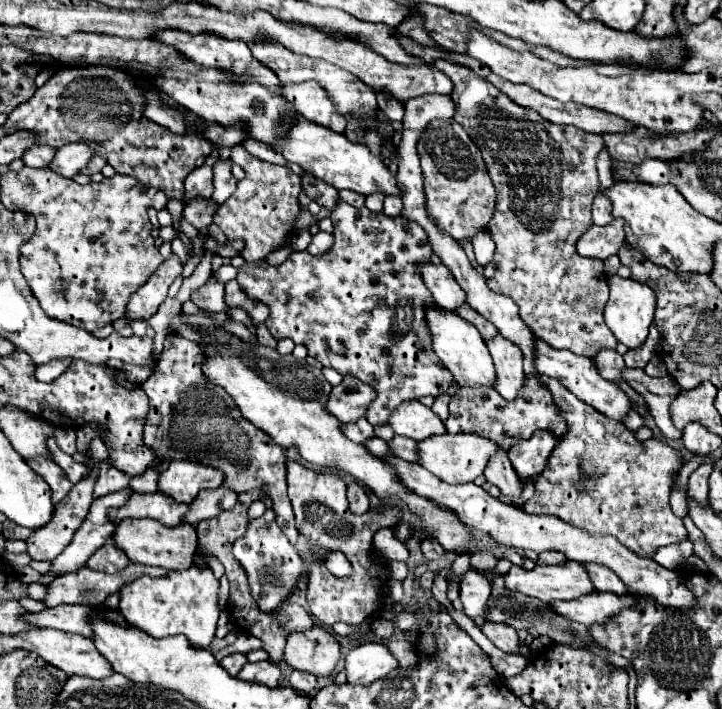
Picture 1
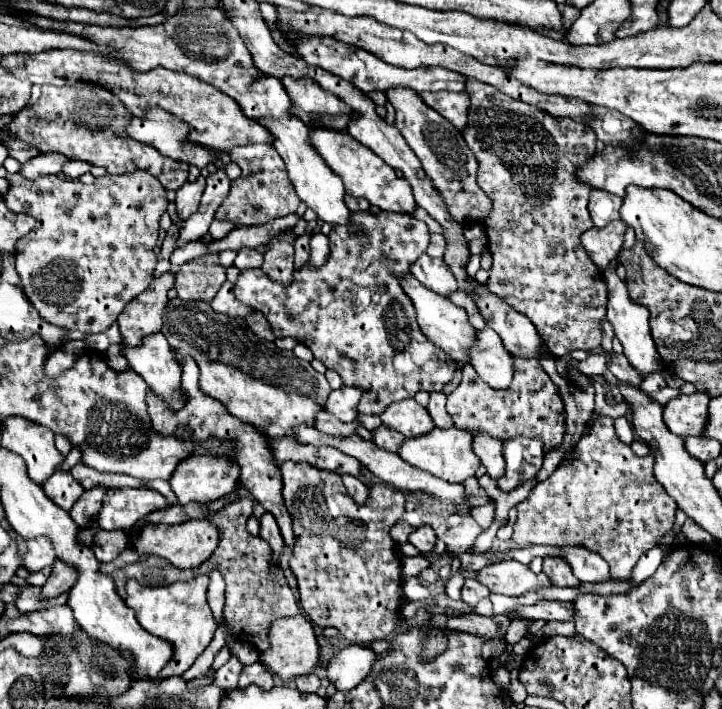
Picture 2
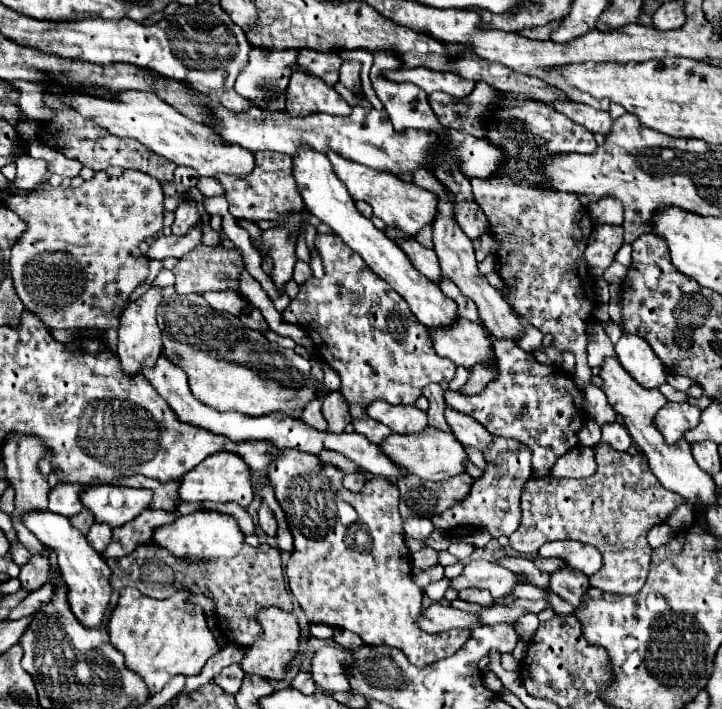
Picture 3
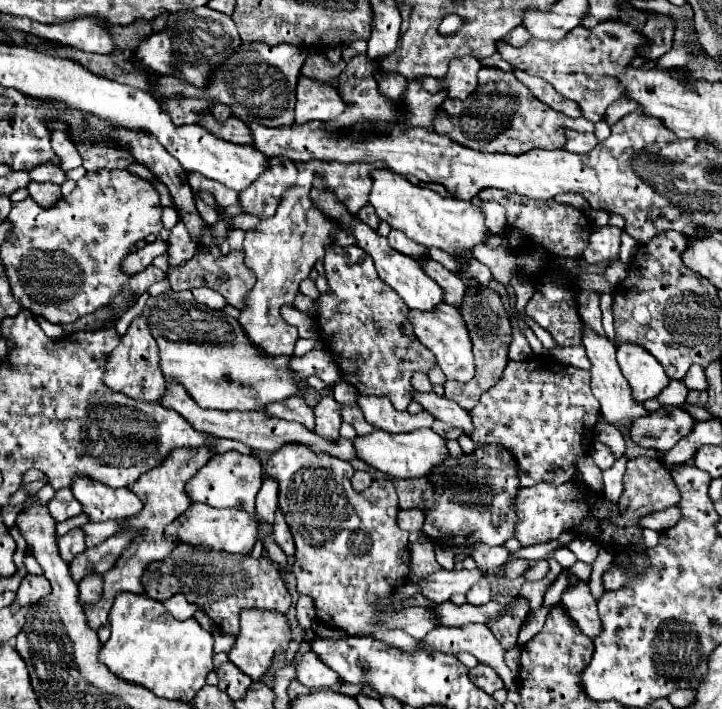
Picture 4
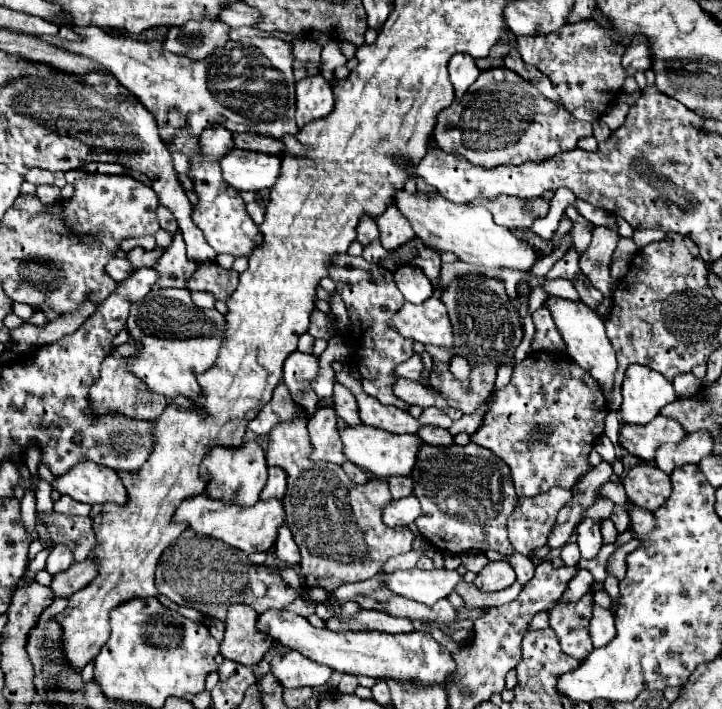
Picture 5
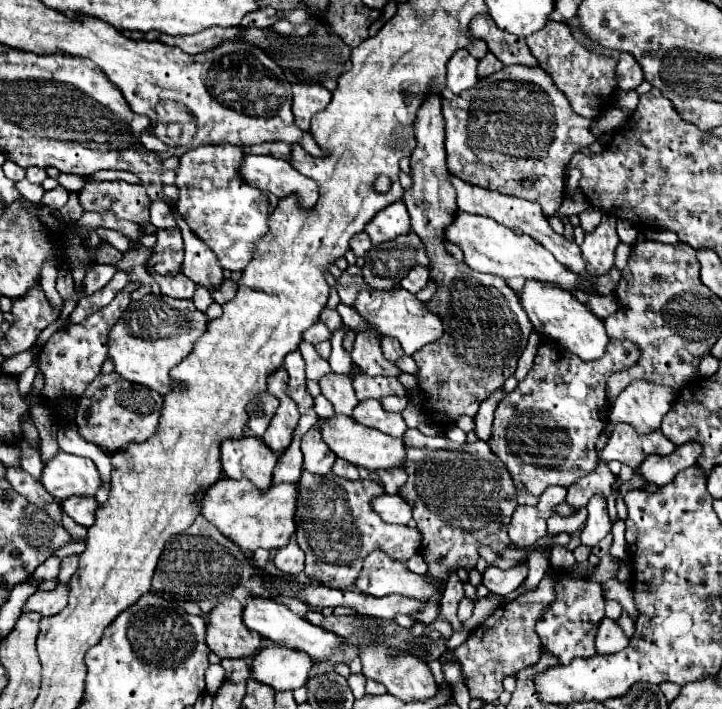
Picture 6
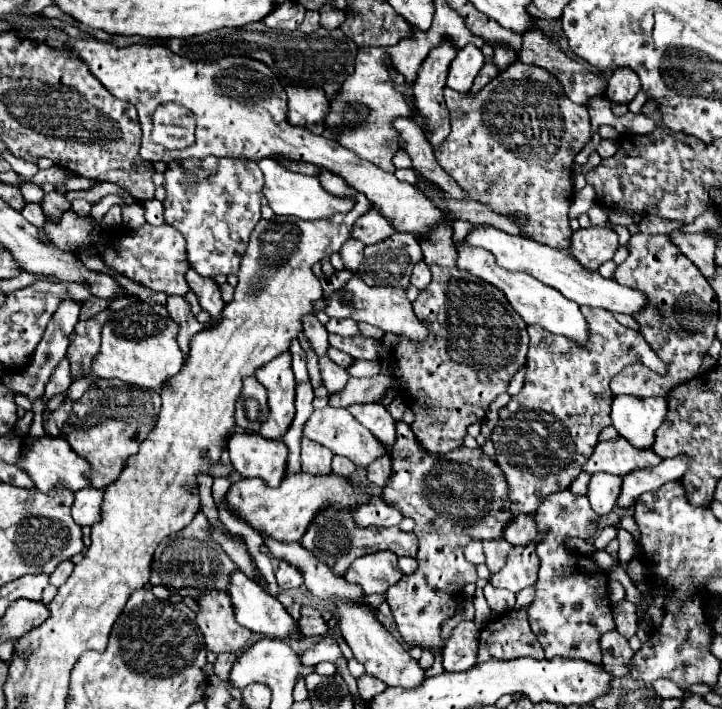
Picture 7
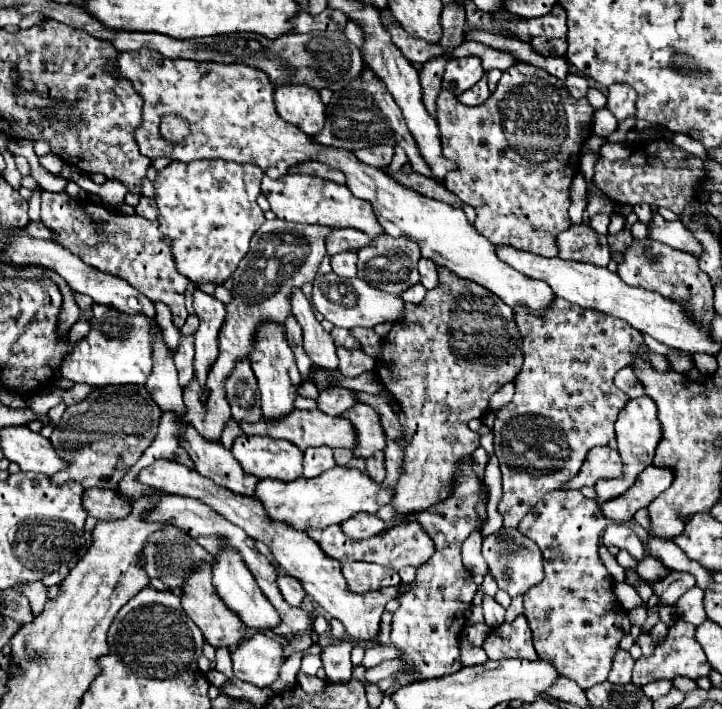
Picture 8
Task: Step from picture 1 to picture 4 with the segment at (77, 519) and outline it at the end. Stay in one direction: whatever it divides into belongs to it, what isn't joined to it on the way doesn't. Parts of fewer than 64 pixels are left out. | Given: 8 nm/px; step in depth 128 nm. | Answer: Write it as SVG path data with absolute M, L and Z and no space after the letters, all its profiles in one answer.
M26 574L16 592L14 606L10 606L10 608L22 608L22 606L36 604L38 600L42 600L42 596L48 596L48 594L50 594L50 582L46 580L46 576Z

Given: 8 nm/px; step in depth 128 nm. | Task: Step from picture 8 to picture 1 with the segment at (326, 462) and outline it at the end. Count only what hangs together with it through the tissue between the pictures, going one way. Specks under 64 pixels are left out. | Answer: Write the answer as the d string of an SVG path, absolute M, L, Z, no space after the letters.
M344 376L342 384L332 388L326 408L340 422L354 422L366 414L370 400L374 400L374 390L368 384L362 384L358 378Z

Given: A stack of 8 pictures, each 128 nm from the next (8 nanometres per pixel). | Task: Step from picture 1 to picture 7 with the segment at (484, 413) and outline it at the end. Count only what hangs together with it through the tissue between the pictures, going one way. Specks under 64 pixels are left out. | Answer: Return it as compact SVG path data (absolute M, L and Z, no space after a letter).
M582 308L582 314L590 328L586 348L578 348L566 336L528 326L530 350L524 386L500 410L498 426L490 438L496 446L496 464L508 482L512 520L520 514L534 514L548 494L570 488L582 472L584 462L594 452L594 444L598 444L600 432L610 426L614 394L608 384L612 376L636 362L666 374L666 364L658 360L640 332L622 326L612 312L602 308Z

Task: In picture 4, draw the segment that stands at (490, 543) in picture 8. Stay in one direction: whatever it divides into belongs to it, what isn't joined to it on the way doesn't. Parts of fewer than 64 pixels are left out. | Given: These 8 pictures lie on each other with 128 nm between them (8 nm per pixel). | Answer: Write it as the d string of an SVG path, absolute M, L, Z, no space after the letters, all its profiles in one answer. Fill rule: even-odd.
M510 560L507 562L503 573L507 573L507 577L510 580L514 580L514 578L522 576L526 572L526 568L528 568L526 560ZM486 576L486 580L478 580L478 584L474 584L474 588L470 588L470 592L466 594L470 604L486 604L490 602L490 578Z

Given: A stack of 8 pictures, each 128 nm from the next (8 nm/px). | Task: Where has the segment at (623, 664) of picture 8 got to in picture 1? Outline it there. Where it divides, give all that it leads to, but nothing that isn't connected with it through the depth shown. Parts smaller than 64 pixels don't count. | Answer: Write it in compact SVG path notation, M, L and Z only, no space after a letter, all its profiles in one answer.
M542 552L538 556L540 566L554 566L554 564L566 564L566 556L562 552Z

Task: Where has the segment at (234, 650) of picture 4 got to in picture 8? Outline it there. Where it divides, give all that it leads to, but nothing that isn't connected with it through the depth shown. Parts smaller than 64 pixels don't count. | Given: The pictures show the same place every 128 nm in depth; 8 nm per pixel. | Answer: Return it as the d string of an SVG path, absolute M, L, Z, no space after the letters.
M198 568L198 572L194 572L186 578L186 586L182 586L180 604L182 604L184 612L188 614L188 618L202 630L206 642L212 644L214 648L218 648L218 646L234 648L246 636L246 624L242 624L242 620L238 620L238 616L234 616L234 612L230 612L230 608L226 608L226 604L222 604L222 598L216 594L216 590L212 586L210 568Z

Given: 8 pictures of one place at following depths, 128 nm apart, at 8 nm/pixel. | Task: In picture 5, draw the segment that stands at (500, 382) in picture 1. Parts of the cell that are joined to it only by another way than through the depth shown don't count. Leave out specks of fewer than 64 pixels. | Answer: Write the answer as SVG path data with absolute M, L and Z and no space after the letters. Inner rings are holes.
M436 296L422 304L404 302L404 306L390 318L390 328L420 344L434 344L448 350L454 344L450 318ZM452 358L452 362L450 362L450 372L452 372L460 382L468 384L470 366L468 366L468 362L466 362L466 360L462 360L462 358Z

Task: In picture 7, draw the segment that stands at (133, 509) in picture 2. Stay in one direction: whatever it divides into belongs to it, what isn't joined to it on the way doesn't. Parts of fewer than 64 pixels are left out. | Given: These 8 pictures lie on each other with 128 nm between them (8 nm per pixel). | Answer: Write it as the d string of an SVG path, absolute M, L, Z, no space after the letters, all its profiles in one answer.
M28 436L22 438L22 448L26 448L26 454L18 458L18 466L34 480L34 484L38 484L36 488L40 492L50 492L56 484L64 484L66 488L70 488L72 492L80 490L80 488L88 488L90 480L88 480L88 472L90 472L90 464L78 456L64 438L50 438L50 436L42 436L36 440L30 440Z

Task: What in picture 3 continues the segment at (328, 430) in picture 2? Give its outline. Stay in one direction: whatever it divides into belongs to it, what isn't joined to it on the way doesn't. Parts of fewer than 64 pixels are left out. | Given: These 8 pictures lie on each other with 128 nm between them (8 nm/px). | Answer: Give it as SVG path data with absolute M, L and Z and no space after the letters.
M310 400L310 404L306 404L300 420L304 420L306 424L310 424L316 430L326 430L326 420L322 418L322 412L320 412L320 400Z

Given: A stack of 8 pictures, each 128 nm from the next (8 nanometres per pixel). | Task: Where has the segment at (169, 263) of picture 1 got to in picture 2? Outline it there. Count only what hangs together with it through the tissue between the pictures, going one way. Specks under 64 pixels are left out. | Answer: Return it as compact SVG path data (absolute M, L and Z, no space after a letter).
M162 274L158 280L152 280L150 286L140 292L118 316L118 328L122 334L124 346L138 346L142 340L162 328L162 312L168 302L166 294L174 286L174 274Z

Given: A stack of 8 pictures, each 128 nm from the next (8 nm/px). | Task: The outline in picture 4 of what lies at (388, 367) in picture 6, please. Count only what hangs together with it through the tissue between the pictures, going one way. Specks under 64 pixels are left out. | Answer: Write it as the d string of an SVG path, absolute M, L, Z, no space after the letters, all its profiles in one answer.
M414 372L414 376L412 376L412 386L414 386L416 390L420 390L420 392L432 392L432 384L430 384L428 376L422 374L422 372Z

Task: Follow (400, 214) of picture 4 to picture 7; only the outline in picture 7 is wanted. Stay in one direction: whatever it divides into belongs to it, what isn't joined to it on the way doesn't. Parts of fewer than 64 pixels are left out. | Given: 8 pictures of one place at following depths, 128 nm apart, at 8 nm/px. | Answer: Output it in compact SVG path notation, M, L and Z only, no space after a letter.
M488 224L474 226L474 230L466 236L466 242L492 252L498 266L502 266L506 270L526 272L526 274L534 276L536 280L556 288L558 292L562 292L568 300L576 302L578 306L604 308L604 310L610 310L610 312L620 312L620 314L630 314L632 316L648 304L646 294L642 294L634 288L622 286L614 278L604 278L600 272L582 268L582 264L578 264L578 260L574 260L574 256L570 256L568 252L542 246L542 244L538 244L534 240L528 240L528 238L522 238L522 236L510 236L510 234L506 234L506 232L502 232L494 226L488 226Z

